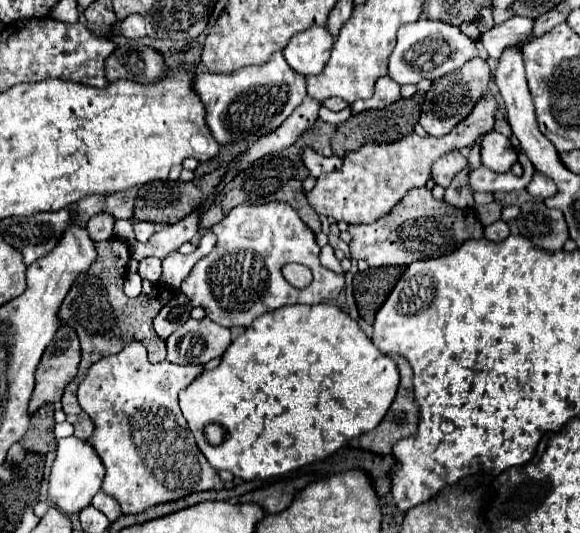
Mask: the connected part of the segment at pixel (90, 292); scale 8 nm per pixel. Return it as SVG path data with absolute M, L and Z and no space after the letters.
M109 239L105 243L99 243L95 263L87 271L83 271L83 275L79 275L75 279L71 291L67 293L67 297L65 297L65 301L59 309L61 323L65 323L69 327L75 327L75 331L79 335L79 341L81 341L81 351L83 351L83 369L77 373L77 377L71 383L67 383L65 393L63 393L63 411L67 415L67 421L75 427L75 435L79 439L89 439L95 425L89 419L89 415L79 407L77 397L75 397L75 389L77 389L79 381L85 377L87 369L95 361L99 361L107 355L119 353L121 345L123 345L121 341L127 341L131 337L139 339L147 345L151 363L159 363L159 361L165 359L165 341L155 335L151 321L157 315L157 311L163 305L167 305L177 293L171 291L165 285L163 287L155 285L153 293L129 299L123 293L123 281L125 281L125 275L127 275L127 259L129 257L131 257L129 247L119 239Z

